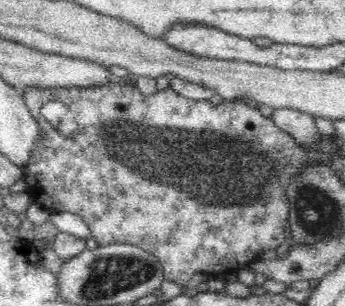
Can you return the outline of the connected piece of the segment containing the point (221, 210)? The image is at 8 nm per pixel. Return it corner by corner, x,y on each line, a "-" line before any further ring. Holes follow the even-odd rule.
134,79
111,81
104,86
94,88
26,88
23,93
24,101
31,111
32,116
40,125
38,142
34,146
34,154
28,160
23,169
23,179
27,184
26,192
29,193
33,202
42,206
49,212
71,212
84,219
90,226
92,245
106,247
110,244
130,244
142,248
148,253
156,256
164,267
164,278
182,286
196,272
203,274
223,274
230,277
240,268
248,268
250,264
258,262
260,256
266,250
275,250
285,240
286,222
288,222
288,200
286,200
286,188
290,184
290,178
294,174
302,174
306,166
310,166
314,160
310,156
310,149
296,143
296,139
274,125
270,117
260,113
258,109
250,108
248,104
240,101
223,101
222,104
214,106
210,101
192,101
184,96
179,96
174,90
157,92
153,96
144,96
136,88
-
50,100
60,100
68,106
70,118
78,124
78,130
71,135
63,135
40,116
40,106
44,106

